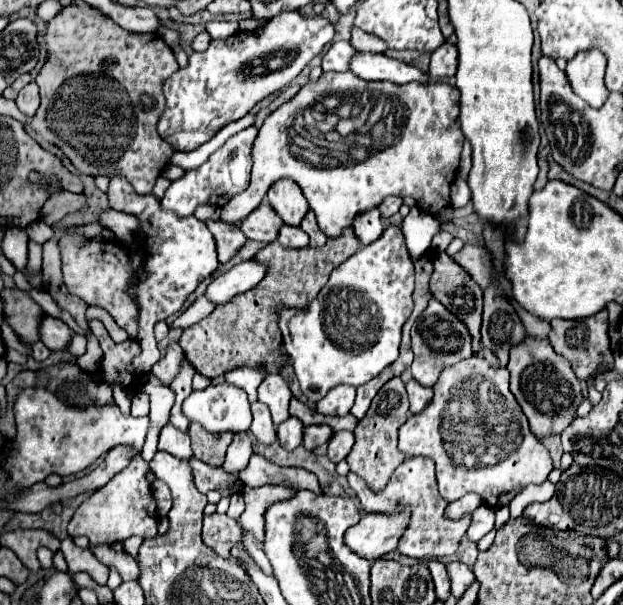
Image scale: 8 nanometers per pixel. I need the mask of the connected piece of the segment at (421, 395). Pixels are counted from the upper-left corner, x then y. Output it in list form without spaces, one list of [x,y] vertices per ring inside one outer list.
[[[411,379],[405,387],[407,387],[407,393],[409,393],[409,403],[411,403],[409,411],[411,411],[411,413],[423,411],[423,409],[429,405],[429,401],[431,401],[433,391],[431,391],[429,387],[419,385],[415,379]]]

